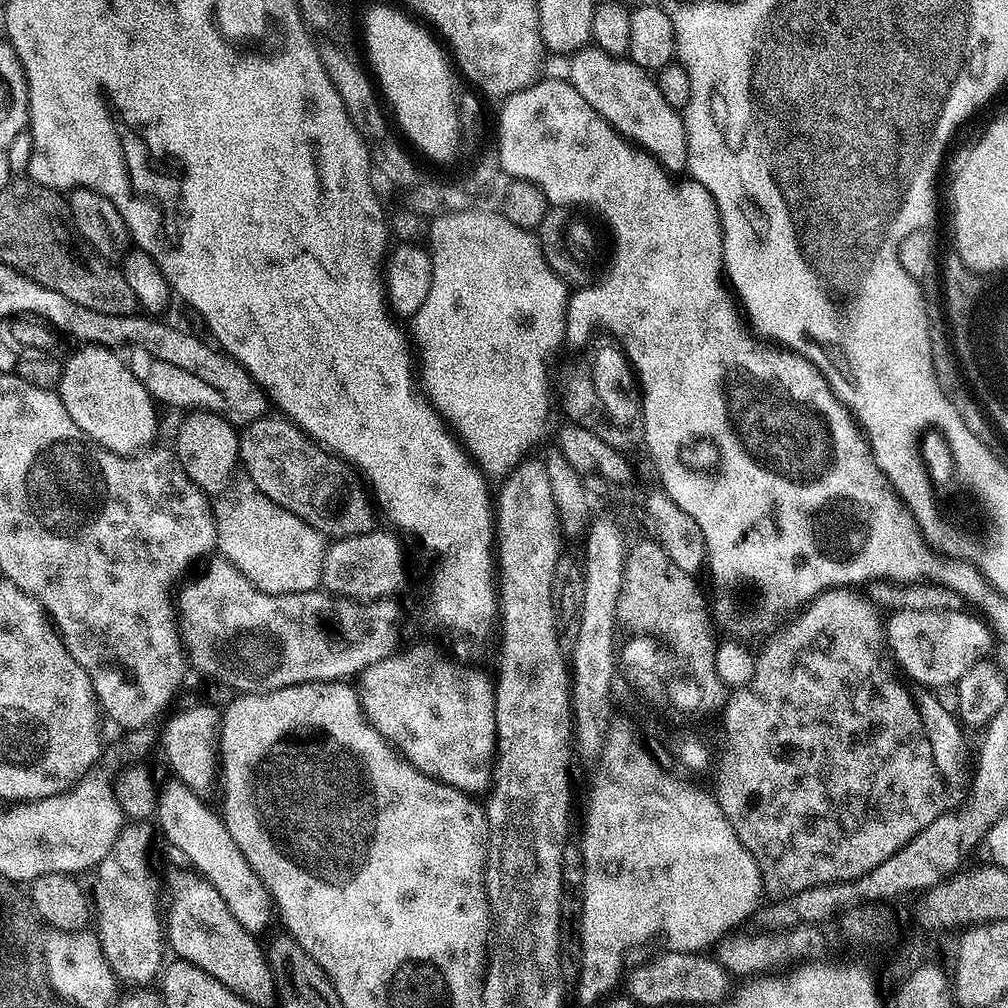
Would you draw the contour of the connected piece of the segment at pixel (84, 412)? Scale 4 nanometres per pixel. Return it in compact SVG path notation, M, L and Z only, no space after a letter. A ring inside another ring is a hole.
M99 346L81 347L81 352L76 352L62 364L58 395L60 401L66 406L70 418L74 418L76 425L94 442L104 448L121 454L136 454L147 449L156 432L157 405L152 395L142 386L142 382L128 369L122 361L109 350Z

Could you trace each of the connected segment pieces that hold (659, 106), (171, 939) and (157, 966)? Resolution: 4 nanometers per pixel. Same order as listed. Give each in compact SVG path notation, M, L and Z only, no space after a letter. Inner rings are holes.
M585 46L571 57L572 65L566 73L567 79L602 114L607 124L612 125L625 140L639 146L648 155L654 156L657 162L669 173L683 173L688 163L688 147L686 146L686 130L684 129L684 117L666 98L662 98L662 90L656 85L653 73L647 68L638 66L630 58L612 56L595 46Z
M176 872L172 876L172 905L166 916L166 940L181 960L190 962L206 974L218 978L231 992L249 1000L253 1006L273 1003L276 983L268 965L265 949L255 935L246 931L222 902L222 894L199 872Z
M128 822L125 823L124 827L120 829L120 833L118 834L118 838L114 842L114 846L111 850L108 851L106 854L106 858L103 862L98 865L98 873L100 872L100 880L102 883L105 884L108 888L100 888L96 892L94 892L94 908L95 911L98 913L98 920L100 916L100 928L98 927L98 935L100 938L100 945L102 946L102 950L104 951L109 958L115 957L115 952L117 952L120 957L115 957L114 964L117 969L119 969L118 976L121 981L124 980L128 984L140 984L136 986L144 986L148 979L151 978L152 972L159 973L161 971L162 965L165 963L164 960L164 948L166 952L166 944L165 941L162 939L162 920L156 917L156 880L152 877L152 868L148 865L148 847L152 844L152 828L153 825L148 822Z

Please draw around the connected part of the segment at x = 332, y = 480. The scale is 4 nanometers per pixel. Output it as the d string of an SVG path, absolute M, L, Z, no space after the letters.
M266 414L262 419L256 419L245 425L239 433L239 463L248 471L248 476L256 487L253 489L259 495L270 498L270 502L290 510L290 514L302 518L302 522L309 524L325 538L359 536L373 531L376 526L374 524L376 512L369 493L365 487L363 490L363 483L351 465L325 450L290 420L282 416L277 416L278 418L271 416Z

